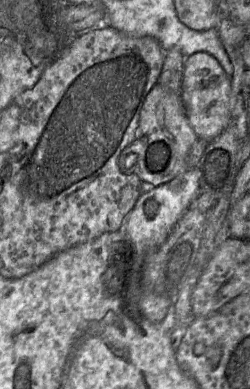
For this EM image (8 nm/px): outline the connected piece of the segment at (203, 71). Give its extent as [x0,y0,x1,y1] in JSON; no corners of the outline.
[180,53,231,142]

